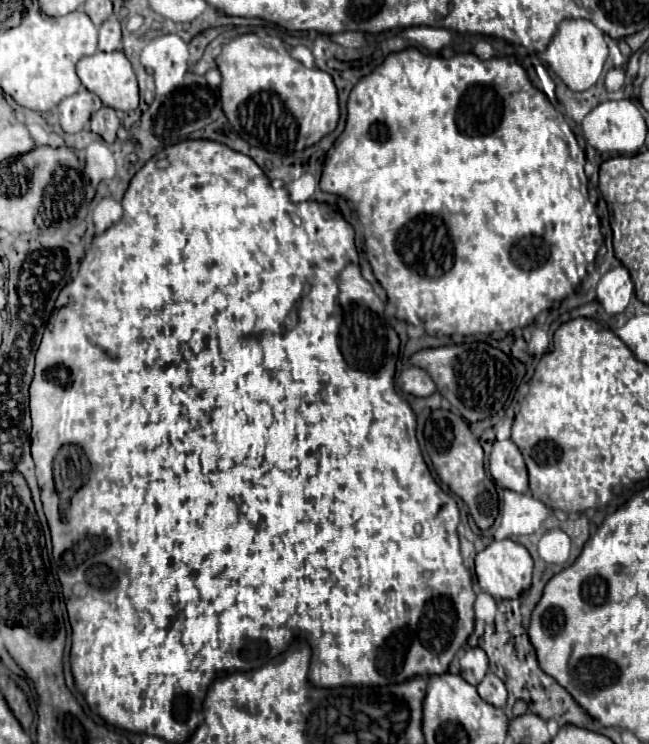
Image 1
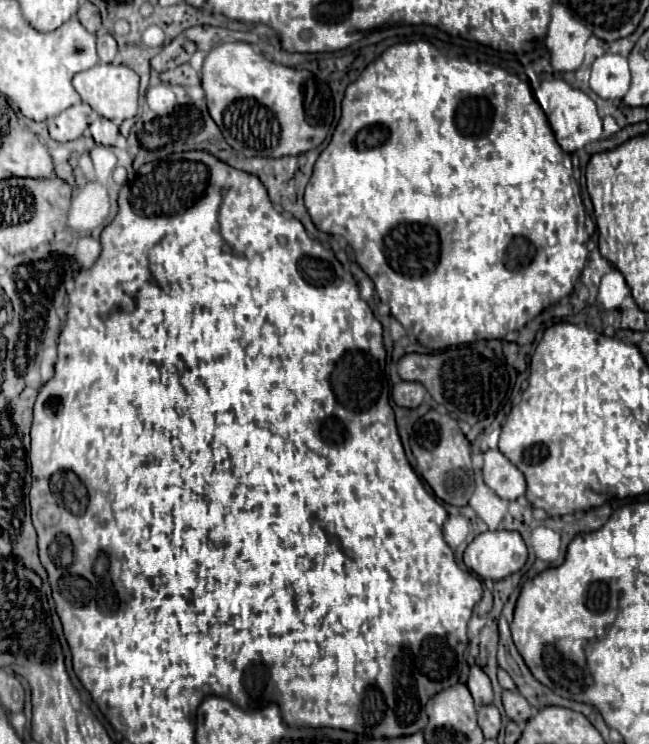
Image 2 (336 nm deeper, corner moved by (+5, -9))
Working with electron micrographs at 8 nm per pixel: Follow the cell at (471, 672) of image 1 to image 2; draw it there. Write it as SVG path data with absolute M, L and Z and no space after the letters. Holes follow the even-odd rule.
M472 665L466 685L468 685L476 705L490 705L492 703L492 697L494 697L492 695L492 683L490 683L488 675L482 671L482 667Z

